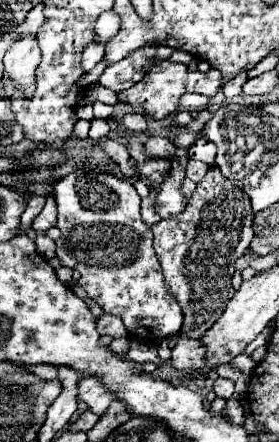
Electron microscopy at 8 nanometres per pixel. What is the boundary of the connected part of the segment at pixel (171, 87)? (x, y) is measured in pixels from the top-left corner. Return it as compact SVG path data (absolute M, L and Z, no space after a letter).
M162 61L162 63L154 65L150 69L150 73L140 83L132 85L130 89L124 89L124 91L116 93L118 101L136 107L142 113L148 113L152 119L164 119L164 117L170 117L170 115L178 113L178 107L180 107L178 101L184 93L200 93L200 95L212 97L222 85L222 73L218 73L218 69L210 67L210 71L206 75L202 75L198 71L190 73L188 69L184 69L184 73L180 73L178 67L182 67L182 65L172 63L172 61Z

